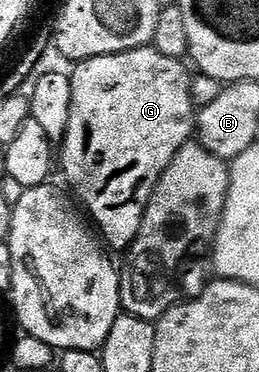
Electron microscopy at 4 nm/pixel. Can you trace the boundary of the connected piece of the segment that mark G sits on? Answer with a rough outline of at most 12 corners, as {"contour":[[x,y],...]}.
{"contour":[[155,47],[71,71],[58,165],[109,250],[193,136]]}

